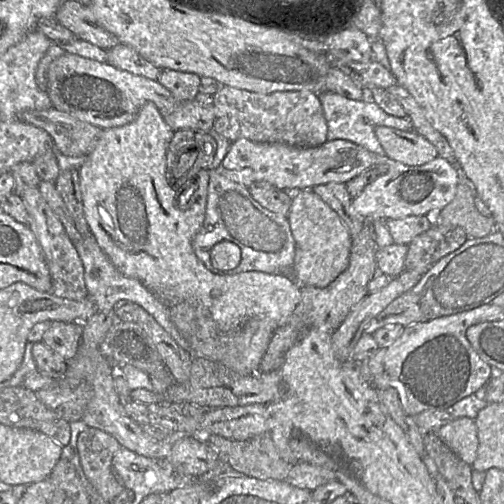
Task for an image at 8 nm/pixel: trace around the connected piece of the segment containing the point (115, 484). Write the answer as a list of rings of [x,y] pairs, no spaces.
[[[88,428],[78,435],[76,451],[81,466],[95,491],[110,501],[123,491],[113,472],[115,453],[123,447],[113,436],[98,428]]]

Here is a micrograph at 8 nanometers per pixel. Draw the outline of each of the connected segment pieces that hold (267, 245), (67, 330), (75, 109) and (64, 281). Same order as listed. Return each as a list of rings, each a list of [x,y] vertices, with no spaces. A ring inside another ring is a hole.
[[[222,167],[210,171],[205,219],[193,239],[196,257],[211,271],[219,274],[236,274],[248,271],[288,273],[295,256],[295,240],[287,217],[265,209],[250,194],[247,186],[223,175]],[[223,241],[233,242],[241,249],[241,261],[231,270],[222,271],[211,260],[212,248]]]
[[[53,321],[41,342],[64,360],[71,361],[77,355],[82,329],[83,323]]]
[[[70,53],[63,54],[50,64],[47,93],[53,108],[103,130],[132,122],[147,102],[154,103],[163,117],[185,103],[178,101],[158,80]]]
[[[39,187],[25,190],[22,199],[29,216],[29,227],[43,251],[52,280],[52,293],[69,300],[83,300],[89,296],[85,281],[84,267],[76,246],[65,231],[63,223],[46,203]]]

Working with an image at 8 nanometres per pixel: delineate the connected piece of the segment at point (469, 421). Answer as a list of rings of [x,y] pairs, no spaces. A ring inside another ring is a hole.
[[[469,417],[455,419],[435,433],[460,459],[470,465],[473,464],[479,446],[474,419]]]

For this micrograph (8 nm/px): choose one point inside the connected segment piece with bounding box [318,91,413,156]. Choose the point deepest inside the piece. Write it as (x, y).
(356, 121)

